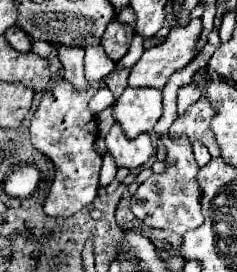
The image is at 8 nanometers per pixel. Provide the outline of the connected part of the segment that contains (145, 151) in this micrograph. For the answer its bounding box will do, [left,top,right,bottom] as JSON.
[106,124,154,170]

